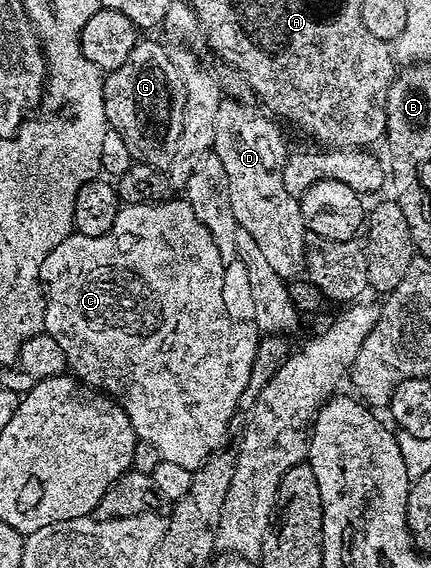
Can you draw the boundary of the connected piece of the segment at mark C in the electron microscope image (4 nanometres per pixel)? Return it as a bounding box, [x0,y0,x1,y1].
[39,197,261,469]

